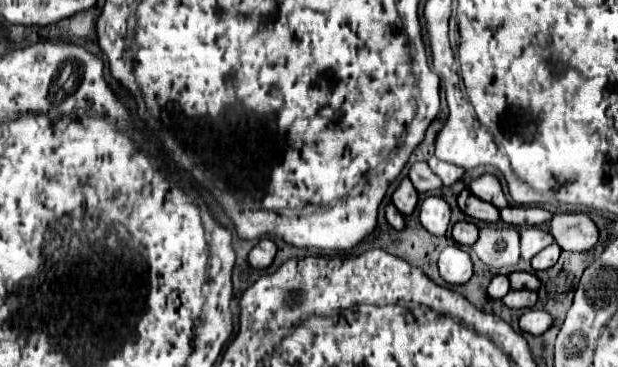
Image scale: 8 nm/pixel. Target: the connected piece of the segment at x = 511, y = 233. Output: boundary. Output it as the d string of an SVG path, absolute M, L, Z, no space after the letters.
M485 225L479 229L479 241L473 249L489 267L511 267L519 261L519 231L515 227L497 229Z

